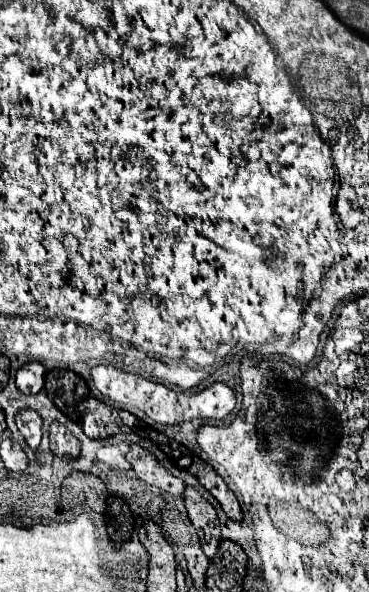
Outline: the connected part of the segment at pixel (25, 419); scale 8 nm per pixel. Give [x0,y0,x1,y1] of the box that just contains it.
[16,409,42,449]

